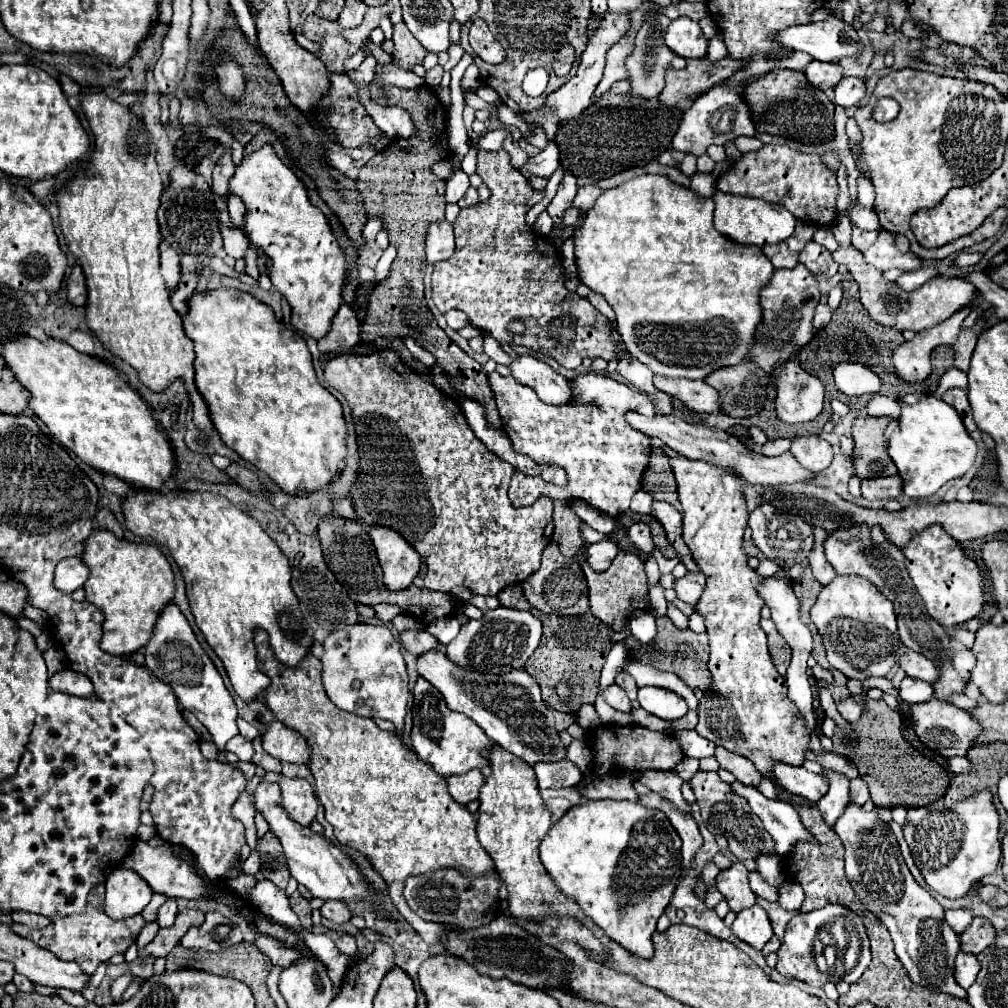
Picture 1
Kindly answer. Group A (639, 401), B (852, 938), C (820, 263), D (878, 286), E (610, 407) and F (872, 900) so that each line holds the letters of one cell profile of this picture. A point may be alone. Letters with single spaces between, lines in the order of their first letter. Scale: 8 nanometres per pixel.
A E
B
C
D
F

